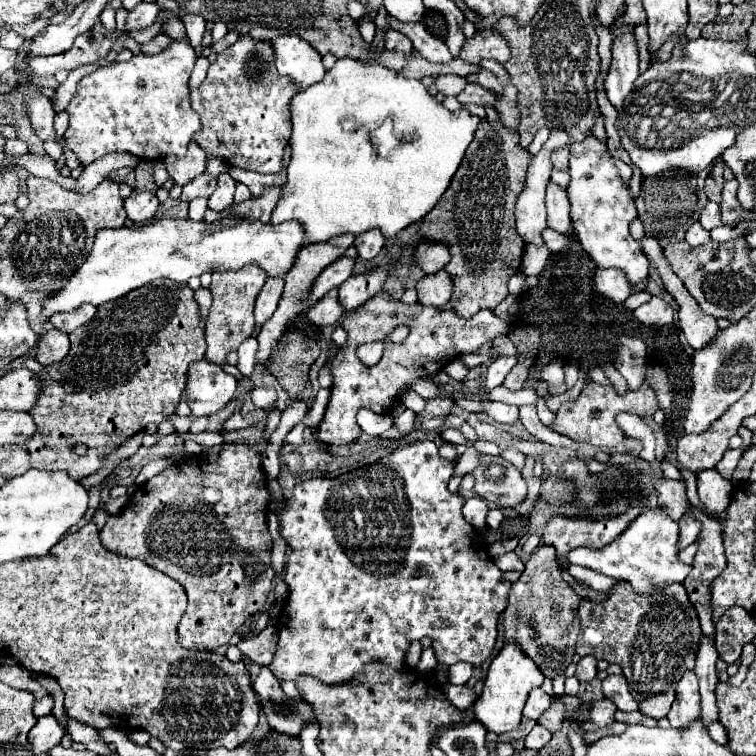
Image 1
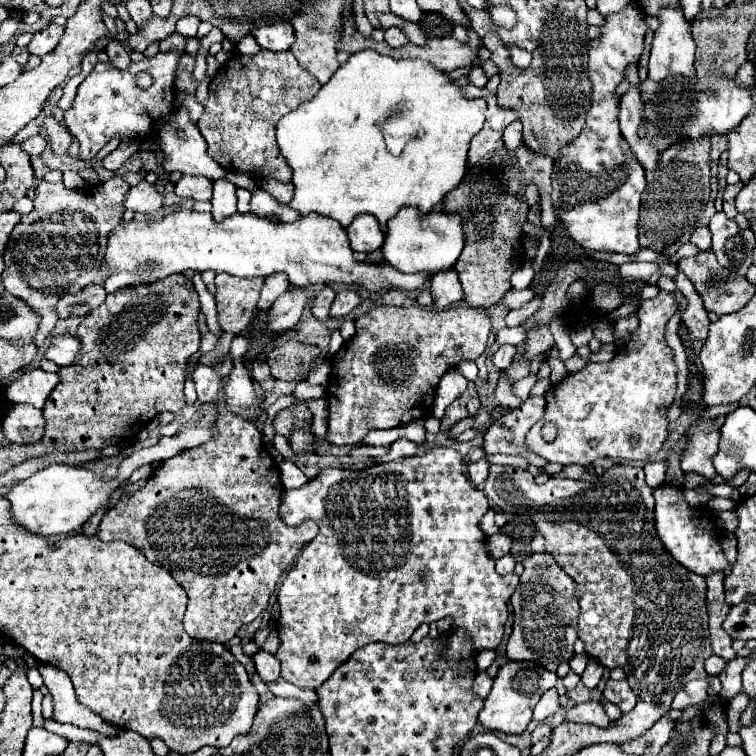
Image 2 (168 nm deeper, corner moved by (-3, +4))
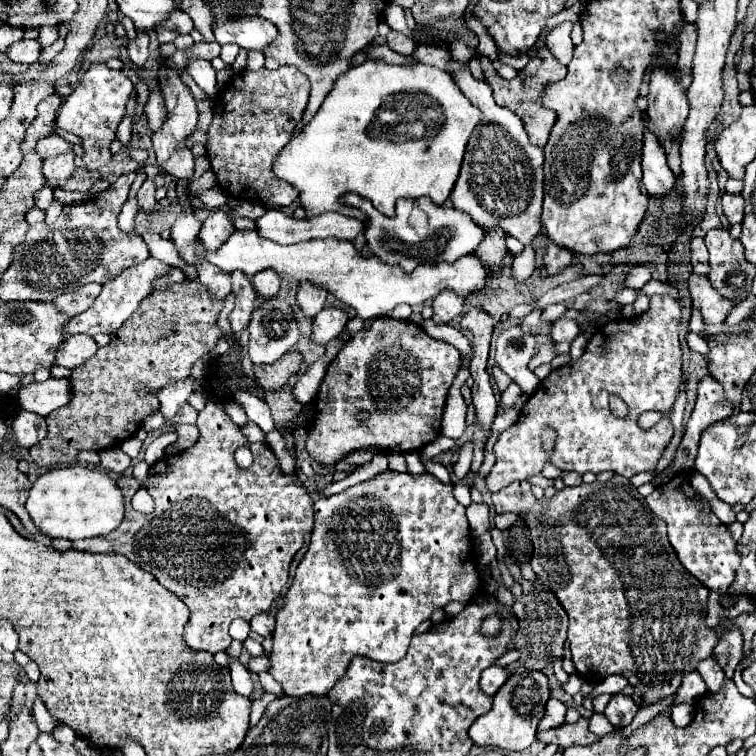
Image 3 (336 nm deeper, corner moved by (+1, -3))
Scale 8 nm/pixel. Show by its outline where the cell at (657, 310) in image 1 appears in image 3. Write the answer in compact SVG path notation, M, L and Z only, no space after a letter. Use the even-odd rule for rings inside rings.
M656 294L650 298L650 310L644 314L638 314L634 318L614 318L606 322L600 330L596 330L588 344L584 354L578 360L572 360L570 364L556 368L550 372L548 378L542 380L542 388L546 392L534 392L530 400L520 410L520 418L516 424L506 428L498 442L494 444L494 456L496 464L492 472L486 476L486 484L490 492L498 492L506 488L508 484L516 480L528 480L542 472L544 464L550 462L560 470L572 470L578 474L594 472L600 474L604 470L614 470L620 476L634 476L638 472L652 472L656 470L656 464L662 456L662 452L668 448L674 436L674 426L670 422L670 412L678 394L678 388L684 380L682 374L682 344L680 344L680 324L682 324L682 308L678 300L674 300L668 294ZM608 394L620 396L628 404L628 418L620 420L616 418L608 408ZM644 410L656 410L662 414L658 424L642 432L636 424L638 416ZM552 428L556 432L554 452L548 456L542 448L542 430Z

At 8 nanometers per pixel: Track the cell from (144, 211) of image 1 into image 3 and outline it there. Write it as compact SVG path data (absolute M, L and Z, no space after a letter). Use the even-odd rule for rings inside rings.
M148 178L148 180L142 184L142 188L138 190L138 206L140 206L140 210L144 210L146 214L154 212L154 208L156 208L154 192L156 192L156 184L154 184L152 178Z

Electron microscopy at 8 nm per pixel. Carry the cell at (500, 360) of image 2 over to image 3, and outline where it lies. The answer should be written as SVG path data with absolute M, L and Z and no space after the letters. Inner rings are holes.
M520 326L506 328L496 340L496 364L526 392L532 394L540 380L528 370L530 358L536 354L536 334L524 332Z

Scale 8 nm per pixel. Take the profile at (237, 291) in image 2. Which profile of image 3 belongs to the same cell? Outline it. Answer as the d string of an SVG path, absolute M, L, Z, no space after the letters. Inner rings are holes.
M232 272L232 292L236 294L236 306L230 314L230 326L232 332L242 332L248 322L250 316L254 312L254 300L256 300L256 292L252 290L252 284L246 280L246 276L242 276L242 272Z

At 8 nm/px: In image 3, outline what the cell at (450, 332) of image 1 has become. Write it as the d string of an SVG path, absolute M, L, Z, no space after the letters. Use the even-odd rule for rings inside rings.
M376 318L368 328L356 332L346 346L336 354L330 362L326 376L320 384L318 396L314 400L314 422L308 430L306 452L320 466L334 466L342 456L364 450L364 448L382 448L380 452L416 452L422 446L434 442L440 436L440 420L448 396L448 388L452 386L456 372L460 370L462 356L460 352L446 344L430 338L422 326L414 322L400 322L392 318ZM360 412L368 412L370 418L362 422L358 418Z

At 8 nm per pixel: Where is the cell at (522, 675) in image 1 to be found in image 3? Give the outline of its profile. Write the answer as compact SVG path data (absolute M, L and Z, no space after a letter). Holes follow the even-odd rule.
M516 670L510 680L500 688L500 692L494 696L494 706L488 714L476 718L476 722L470 726L468 736L476 746L490 746L490 748L502 748L510 752L522 752L528 748L538 732L538 724L544 716L546 702L550 698L548 690L548 678L542 672L532 670Z

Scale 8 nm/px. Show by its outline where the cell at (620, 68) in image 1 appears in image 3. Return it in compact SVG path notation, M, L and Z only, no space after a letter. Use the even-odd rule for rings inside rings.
M644 132L644 156L642 156L642 170L644 170L644 188L650 196L666 196L674 186L676 176L666 164L666 152L658 146L656 138L650 132Z

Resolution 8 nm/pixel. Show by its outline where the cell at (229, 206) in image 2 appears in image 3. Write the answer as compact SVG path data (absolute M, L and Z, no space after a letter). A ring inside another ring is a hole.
M212 210L212 214L204 220L198 236L204 242L206 250L214 250L214 248L220 248L230 238L232 232L234 232L234 224L226 216L226 212L224 210Z

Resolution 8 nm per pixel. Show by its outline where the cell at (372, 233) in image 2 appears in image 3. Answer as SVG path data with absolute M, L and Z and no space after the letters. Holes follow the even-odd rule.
M266 210L258 220L256 220L256 230L262 238L268 238L278 244L298 244L314 238L338 238L338 240L354 240L358 234L364 234L364 224L356 218L342 216L338 212L322 212L318 216L310 218L296 218L294 214L284 214L280 210Z

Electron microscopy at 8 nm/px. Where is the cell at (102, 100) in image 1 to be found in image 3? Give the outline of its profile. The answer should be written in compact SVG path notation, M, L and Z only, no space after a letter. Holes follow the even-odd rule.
M92 64L84 72L74 92L64 100L56 118L56 126L82 138L82 160L88 170L98 170L104 164L108 164L108 148L110 142L116 140L116 128L126 114L126 102L132 90L134 86L122 70L112 70L106 64Z

